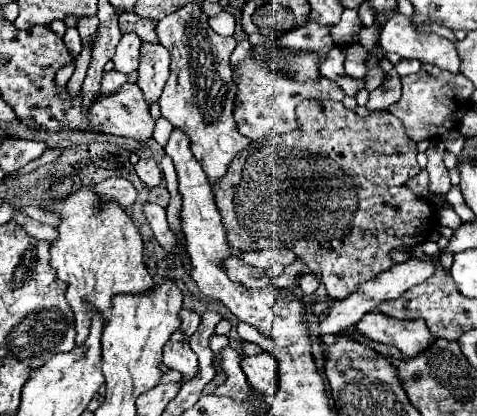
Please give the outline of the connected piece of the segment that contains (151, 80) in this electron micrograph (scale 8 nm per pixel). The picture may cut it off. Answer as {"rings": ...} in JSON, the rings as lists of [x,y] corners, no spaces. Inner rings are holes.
{"rings":[[[143,41],[141,63],[137,73],[139,73],[137,85],[141,87],[147,103],[157,101],[169,75],[169,51],[161,43]]]}

